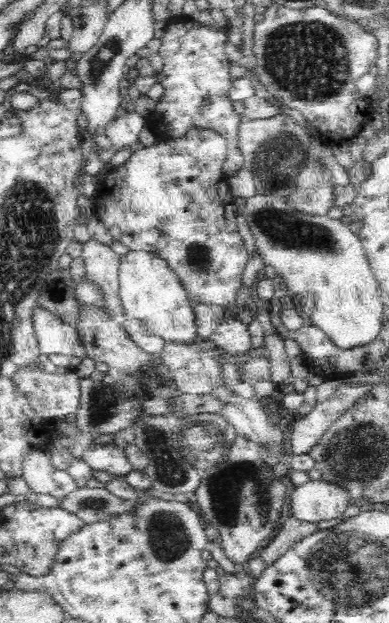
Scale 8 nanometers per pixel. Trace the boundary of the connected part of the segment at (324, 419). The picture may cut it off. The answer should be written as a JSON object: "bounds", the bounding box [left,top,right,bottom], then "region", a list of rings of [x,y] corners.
{"bounds":[290,383,371,456],"region":[[[343,383],[328,400],[317,403],[310,414],[297,415],[292,427],[294,432],[290,436],[292,456],[308,454],[339,416],[370,388],[371,386],[347,386]]]}

